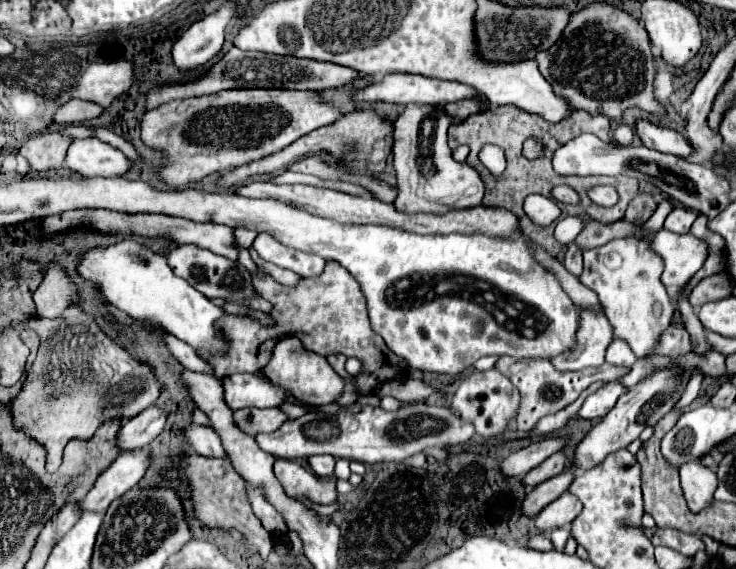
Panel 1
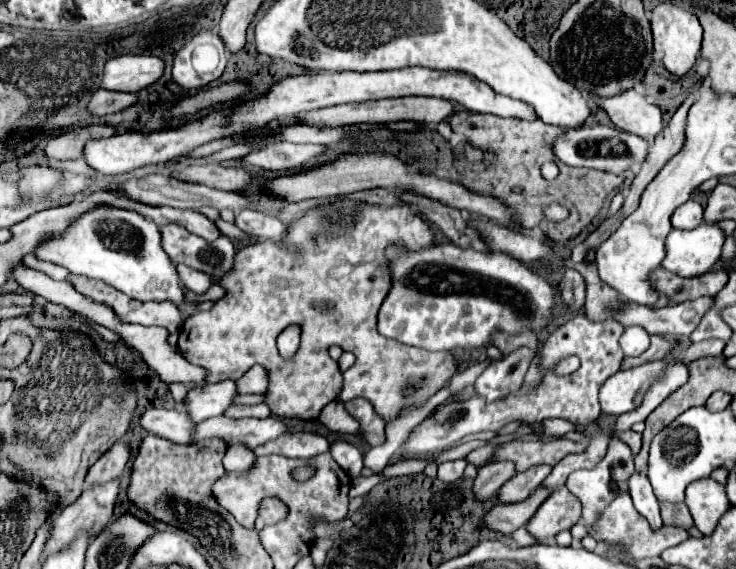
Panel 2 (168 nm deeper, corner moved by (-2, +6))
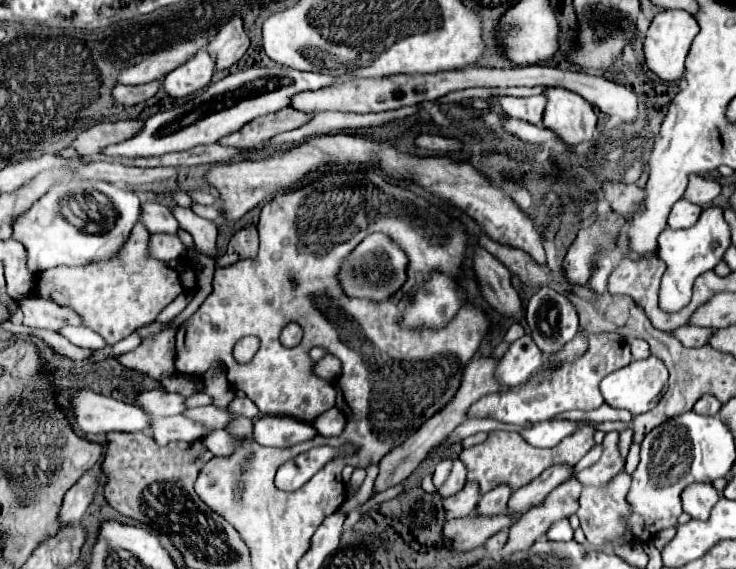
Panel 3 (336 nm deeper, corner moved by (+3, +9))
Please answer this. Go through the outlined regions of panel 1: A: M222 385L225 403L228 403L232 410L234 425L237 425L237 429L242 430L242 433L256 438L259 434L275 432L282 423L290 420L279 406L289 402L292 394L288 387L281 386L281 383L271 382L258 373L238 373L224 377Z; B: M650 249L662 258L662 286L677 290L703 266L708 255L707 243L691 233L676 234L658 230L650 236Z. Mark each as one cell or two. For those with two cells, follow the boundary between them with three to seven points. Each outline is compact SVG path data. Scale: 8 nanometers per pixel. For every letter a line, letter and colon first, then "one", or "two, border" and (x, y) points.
A: two, border (278, 408), (247, 406), (232, 410)
B: one

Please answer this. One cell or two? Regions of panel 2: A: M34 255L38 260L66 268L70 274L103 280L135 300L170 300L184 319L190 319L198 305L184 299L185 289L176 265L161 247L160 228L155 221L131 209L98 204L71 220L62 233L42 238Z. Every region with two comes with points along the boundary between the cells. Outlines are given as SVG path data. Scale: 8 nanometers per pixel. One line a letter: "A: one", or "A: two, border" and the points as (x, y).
A: one

